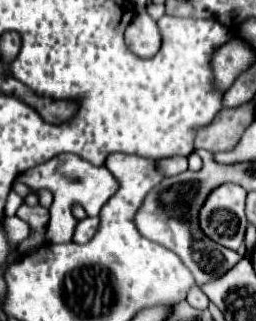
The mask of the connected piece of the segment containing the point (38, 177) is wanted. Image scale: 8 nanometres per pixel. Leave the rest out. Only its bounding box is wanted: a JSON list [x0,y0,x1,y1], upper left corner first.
[16,154,118,244]

